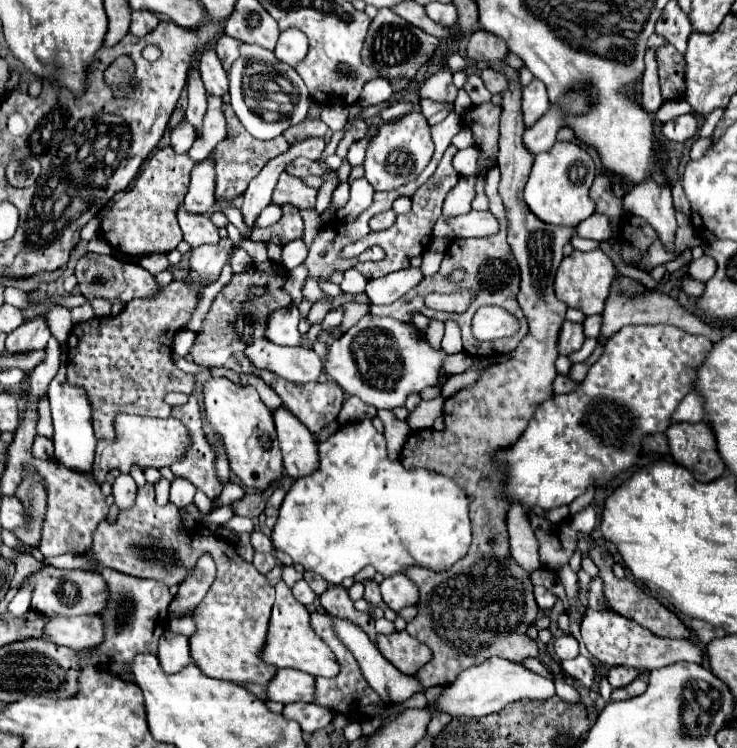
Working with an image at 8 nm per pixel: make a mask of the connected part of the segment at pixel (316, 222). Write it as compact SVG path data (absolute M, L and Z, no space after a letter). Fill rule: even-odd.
M315 206L313 208L305 208L305 210L299 210L299 214L303 216L303 222L305 222L305 236L303 238L307 240L307 246L309 246L313 242L313 236L321 228L321 218L319 218Z

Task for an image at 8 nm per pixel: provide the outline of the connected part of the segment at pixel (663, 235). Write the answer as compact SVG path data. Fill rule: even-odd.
M647 178L641 184L635 184L623 198L625 212L645 218L659 234L659 240L665 246L673 246L677 222L675 208L671 200L671 184L665 180L665 186Z

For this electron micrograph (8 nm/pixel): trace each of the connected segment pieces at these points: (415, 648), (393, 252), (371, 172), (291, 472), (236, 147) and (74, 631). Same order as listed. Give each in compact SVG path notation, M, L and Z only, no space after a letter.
M393 632L389 636L377 636L379 652L403 674L415 676L421 666L431 660L431 650L407 632Z
M449 146L449 148L445 150L443 160L439 162L437 172L429 178L427 184L423 184L423 186L415 192L415 196L413 196L413 206L411 206L411 212L409 212L409 214L399 216L397 222L395 222L389 230L371 232L369 236L365 236L365 238L346 246L342 250L341 256L344 258L357 257L372 246L381 246L381 248L385 250L385 258L383 258L381 262L361 262L361 264L357 264L357 270L359 270L363 276L367 276L367 278L381 278L381 276L385 276L385 274L403 270L403 268L409 266L409 260L411 260L413 256L419 256L419 254L427 252L429 242L431 242L431 230L433 230L437 218L441 216L443 198L445 198L445 194L457 184L457 178L459 178L459 174L455 172L455 168L453 168L453 164L451 164L455 152L457 152L455 146Z
M411 110L409 114L383 124L379 128L377 138L369 142L365 152L365 162L363 162L365 178L369 180L375 192L397 190L405 182L415 180L429 164L431 156L433 156L433 140L431 140L429 124L419 110Z
M283 406L273 412L279 446L283 452L285 474L291 480L305 478L319 470L319 452L315 436Z
M223 104L223 114L225 114L225 118L227 118L227 138L221 140L221 142L213 148L213 152L211 152L209 156L211 156L213 162L215 162L215 174L217 174L217 176L215 176L215 182L217 182L215 194L217 194L217 202L229 204L229 202L233 202L237 196L241 196L241 194L247 190L251 178L261 172L261 168L265 166L265 162L269 162L269 160L275 158L277 154L283 154L283 152L289 148L289 142L287 142L283 136L273 138L273 140L257 140L257 138L253 138L253 136L241 126L241 122L237 120L237 116L233 114L231 104Z
M71 616L71 618L51 618L45 626L47 640L67 646L71 650L85 650L99 646L103 642L103 622L101 616Z

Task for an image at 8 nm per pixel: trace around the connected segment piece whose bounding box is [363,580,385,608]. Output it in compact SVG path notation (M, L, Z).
M365 580L363 582L365 584L365 600L369 602L369 604L373 604L373 606L379 606L379 608L383 608L383 598L381 598L381 594L379 594L379 586L375 584L375 582L371 582L371 580Z

